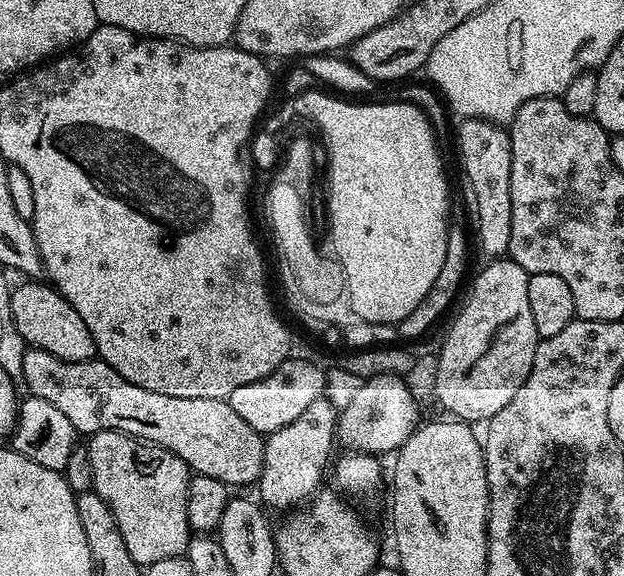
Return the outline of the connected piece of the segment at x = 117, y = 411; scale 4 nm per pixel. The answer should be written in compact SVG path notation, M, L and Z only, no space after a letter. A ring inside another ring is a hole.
M25 347L22 358L22 384L38 398L46 398L70 418L77 433L91 434L102 430L126 432L137 440L146 440L170 450L182 458L193 473L218 478L224 484L252 484L259 481L264 469L265 437L254 426L234 414L227 400L214 398L170 398L142 390L126 382L105 360L66 362L46 354L46 350Z

